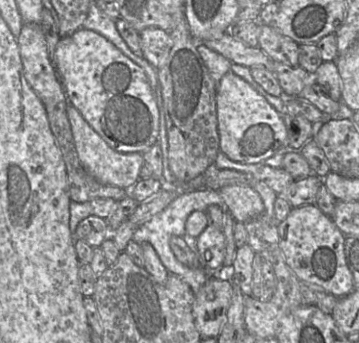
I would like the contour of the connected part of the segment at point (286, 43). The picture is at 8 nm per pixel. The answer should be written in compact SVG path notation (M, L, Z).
M270 24L261 25L258 48L273 61L297 66L300 45L290 37L284 36Z

